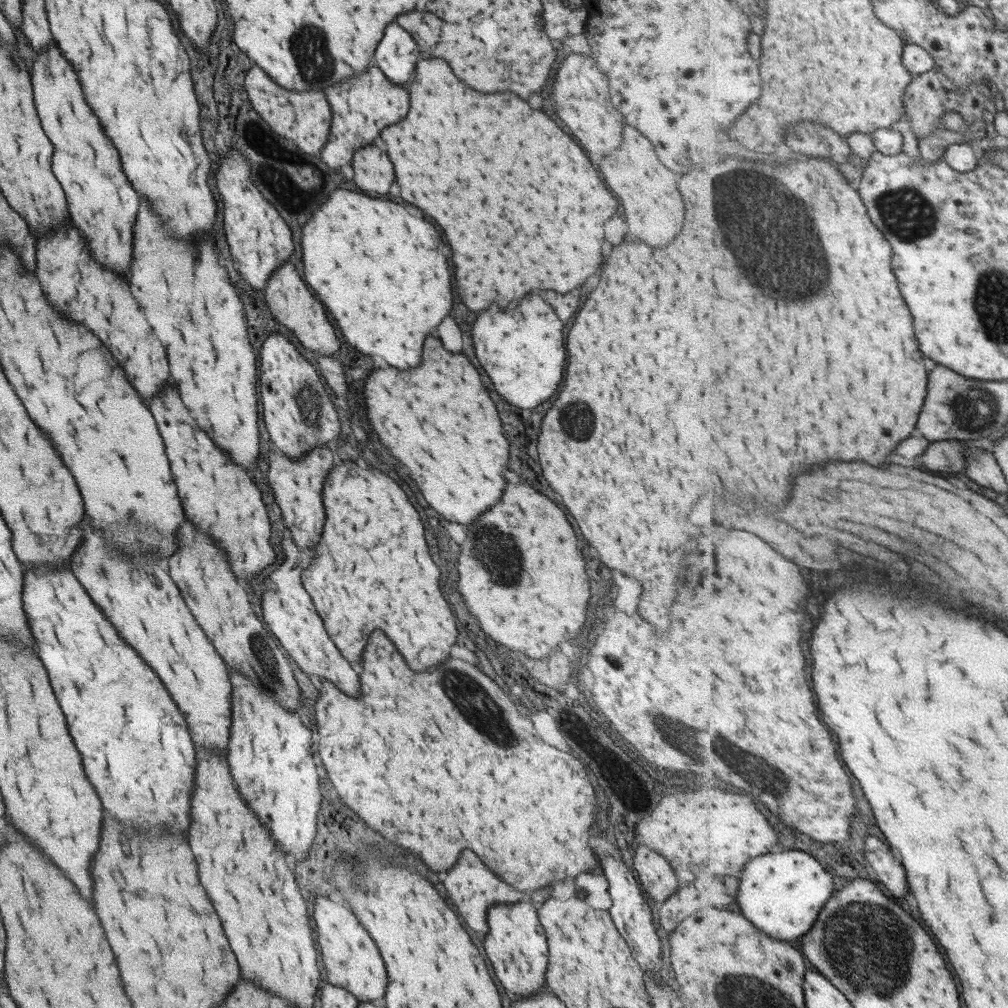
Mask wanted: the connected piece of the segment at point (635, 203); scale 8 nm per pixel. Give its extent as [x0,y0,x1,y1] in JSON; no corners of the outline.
[600,124,684,246]

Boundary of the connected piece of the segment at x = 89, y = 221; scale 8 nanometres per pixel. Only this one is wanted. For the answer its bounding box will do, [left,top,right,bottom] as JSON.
[31,42,140,278]

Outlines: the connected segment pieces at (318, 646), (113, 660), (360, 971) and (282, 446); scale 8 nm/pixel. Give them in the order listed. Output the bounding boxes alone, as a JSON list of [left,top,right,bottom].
[[261,534,360,696],[24,570,196,832],[314,896,388,1002],[258,334,340,458]]

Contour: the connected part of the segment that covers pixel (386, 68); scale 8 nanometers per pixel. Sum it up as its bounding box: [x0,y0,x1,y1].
[374,22,420,84]

